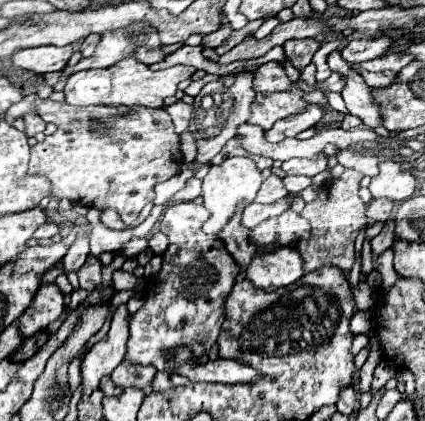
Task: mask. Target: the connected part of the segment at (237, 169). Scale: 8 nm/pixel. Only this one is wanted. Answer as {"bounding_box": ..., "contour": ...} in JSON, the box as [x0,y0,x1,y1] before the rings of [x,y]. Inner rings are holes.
{"bounding_box":[202,156,262,236],"contour":[[[232,156],[232,158],[226,158],[218,166],[210,166],[206,178],[202,180],[204,206],[212,212],[208,222],[202,226],[204,232],[216,236],[220,232],[220,228],[224,228],[224,224],[228,224],[228,220],[232,218],[232,212],[236,210],[236,204],[240,200],[254,202],[256,192],[260,190],[260,184],[262,184],[262,174],[260,174],[256,162],[248,156]]]}

